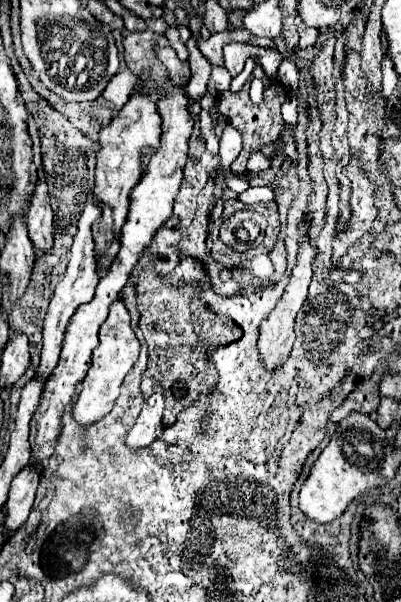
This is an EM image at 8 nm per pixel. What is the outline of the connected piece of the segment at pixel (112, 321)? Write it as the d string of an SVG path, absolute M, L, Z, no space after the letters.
M118 298L110 306L110 314L100 328L100 344L92 352L92 366L90 366L86 378L82 380L80 394L74 400L74 418L82 426L88 426L88 424L104 418L112 410L112 406L120 394L120 384L122 384L124 376L134 368L138 354L140 354L140 342L130 326L130 312L126 310L124 300Z

